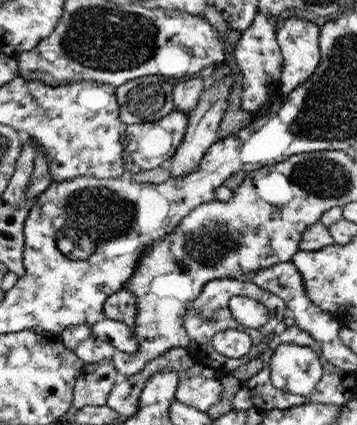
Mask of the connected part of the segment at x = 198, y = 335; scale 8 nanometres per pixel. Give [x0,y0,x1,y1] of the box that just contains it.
[183,278,287,375]

